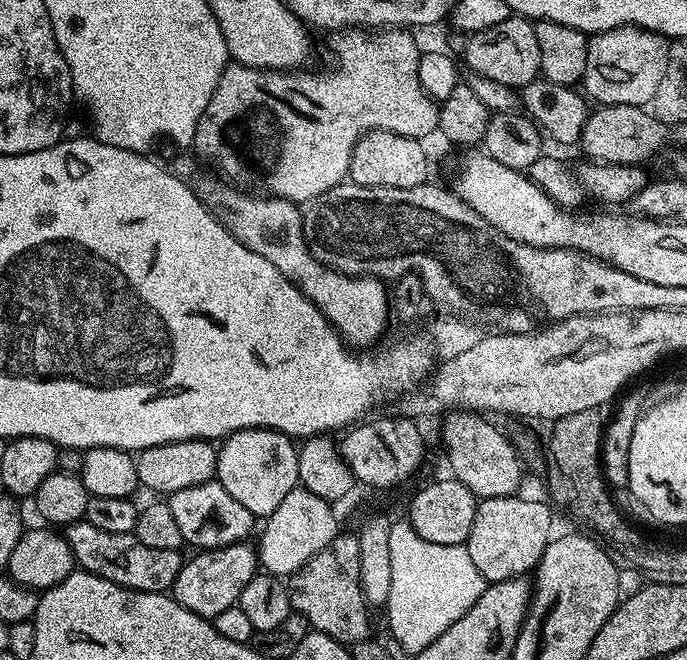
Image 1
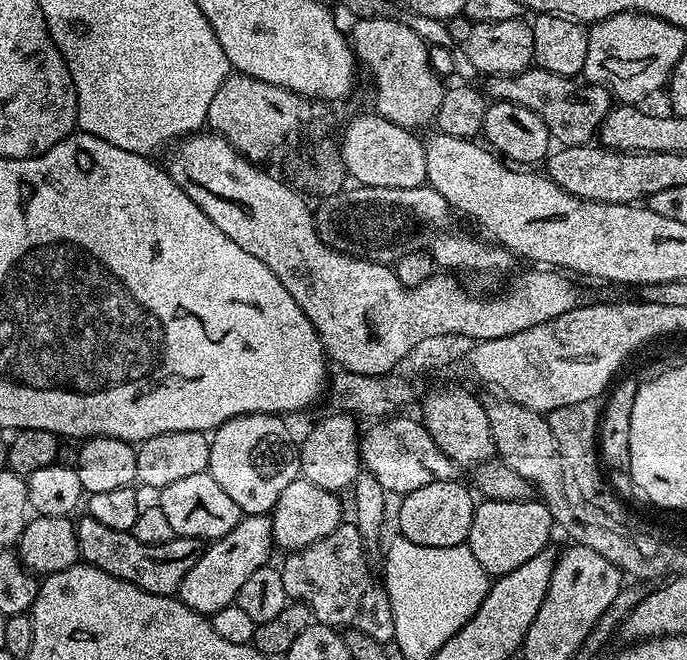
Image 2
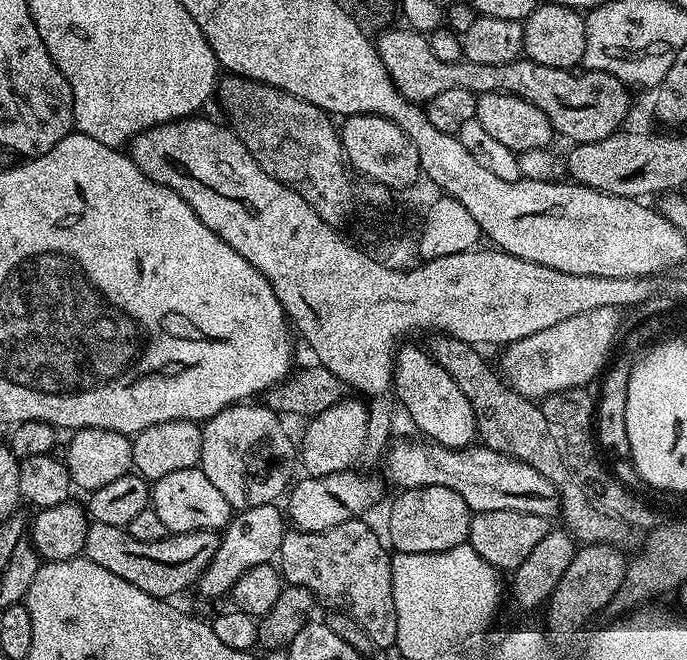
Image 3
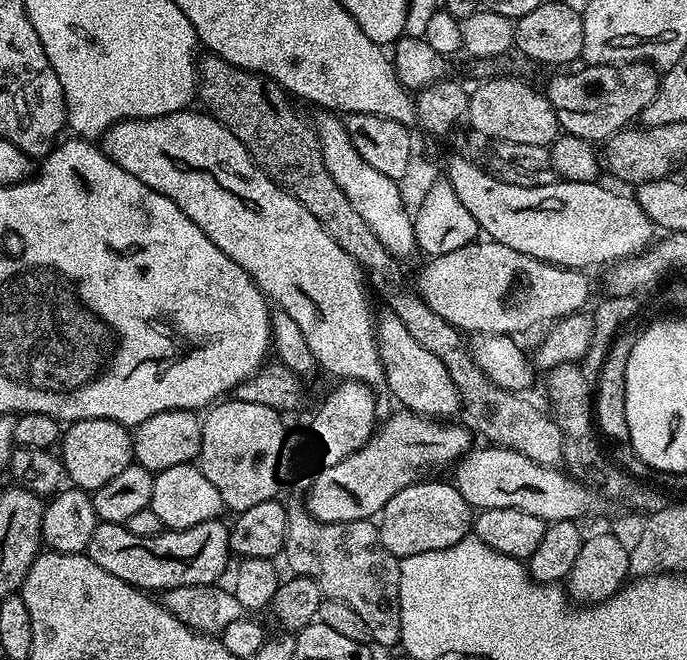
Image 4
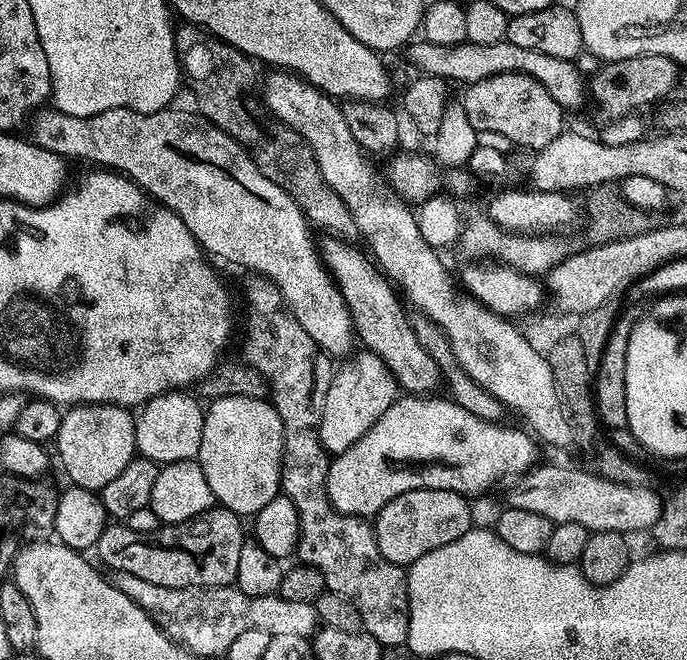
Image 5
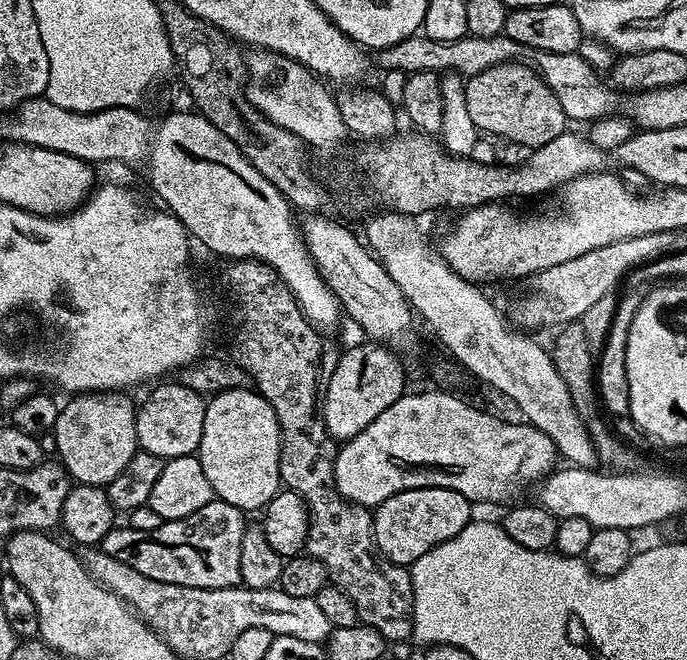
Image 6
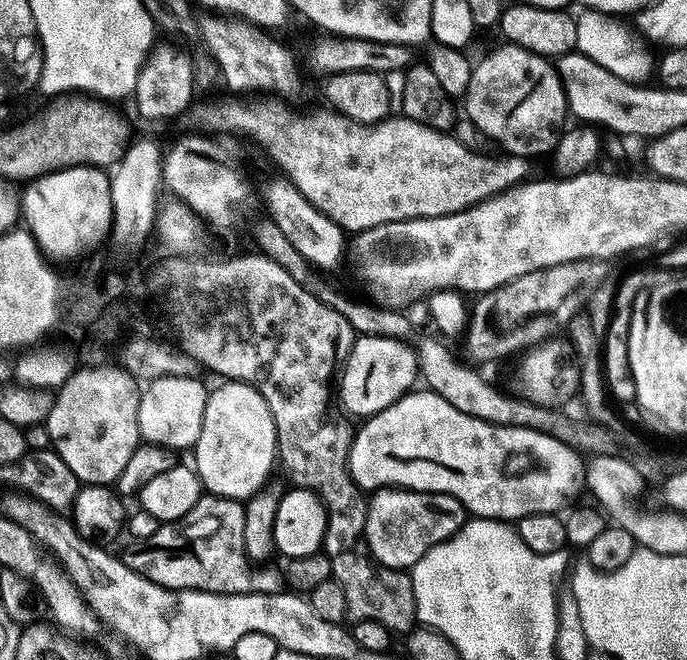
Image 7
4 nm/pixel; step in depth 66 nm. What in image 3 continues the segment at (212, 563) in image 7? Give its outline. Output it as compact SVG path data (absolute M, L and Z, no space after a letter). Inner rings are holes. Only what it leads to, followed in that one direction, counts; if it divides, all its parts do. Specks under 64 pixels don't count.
M92 522L88 525L86 546L83 555L98 562L98 566L126 578L130 586L146 590L146 594L161 598L176 598L183 588L191 589L200 575L210 566L214 554L220 545L220 537L215 532L198 530L197 532L177 532L162 537L158 542L138 542L129 534L127 528L102 526Z

